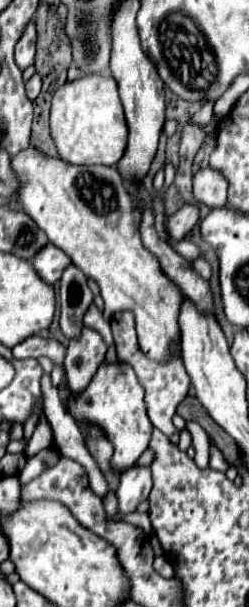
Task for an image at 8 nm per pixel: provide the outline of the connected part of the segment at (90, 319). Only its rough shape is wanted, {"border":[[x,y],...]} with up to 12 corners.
{"border":[[95,304],[85,314],[85,326],[101,334],[113,346],[111,326]]}

